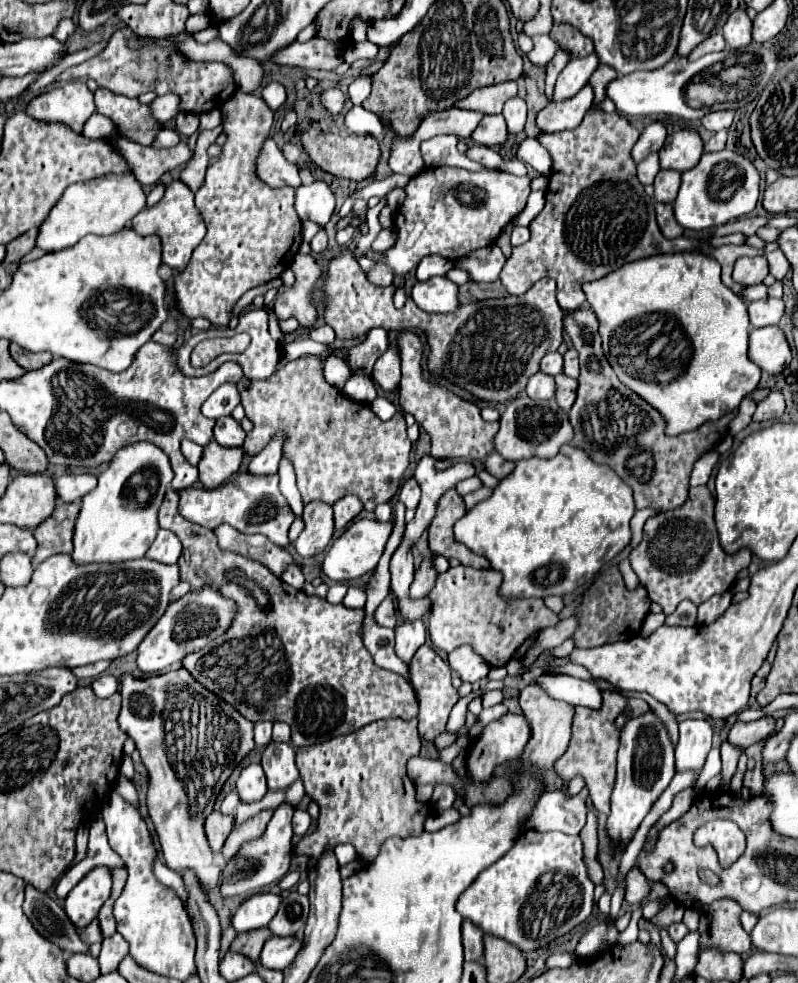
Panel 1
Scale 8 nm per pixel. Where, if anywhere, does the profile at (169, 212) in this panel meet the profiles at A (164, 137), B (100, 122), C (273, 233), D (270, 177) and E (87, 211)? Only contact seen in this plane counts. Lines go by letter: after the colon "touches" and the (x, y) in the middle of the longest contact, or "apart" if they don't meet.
A: apart
B: apart
C: touches (202, 238)
D: apart
E: touches (135, 215)

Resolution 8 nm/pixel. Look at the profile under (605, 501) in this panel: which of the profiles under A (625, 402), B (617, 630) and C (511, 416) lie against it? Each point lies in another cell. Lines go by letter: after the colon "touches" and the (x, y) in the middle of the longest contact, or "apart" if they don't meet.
A: touches (610, 469)
B: touches (604, 567)
C: touches (544, 457)

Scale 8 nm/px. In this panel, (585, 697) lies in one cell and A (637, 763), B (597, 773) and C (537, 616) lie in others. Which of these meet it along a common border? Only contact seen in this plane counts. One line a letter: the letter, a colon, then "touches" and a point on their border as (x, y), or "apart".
A: apart
B: touches (589, 707)
C: apart

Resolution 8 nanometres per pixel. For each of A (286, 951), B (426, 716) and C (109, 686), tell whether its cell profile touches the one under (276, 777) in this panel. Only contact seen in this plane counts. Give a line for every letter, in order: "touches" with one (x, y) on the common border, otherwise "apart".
A: apart
B: apart
C: apart

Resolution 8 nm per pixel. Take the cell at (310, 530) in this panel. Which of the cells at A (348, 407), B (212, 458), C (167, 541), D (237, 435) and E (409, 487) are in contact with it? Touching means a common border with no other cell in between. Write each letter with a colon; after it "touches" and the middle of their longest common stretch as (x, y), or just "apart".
A: touches (318, 500)
B: apart
C: apart
D: apart
E: apart

